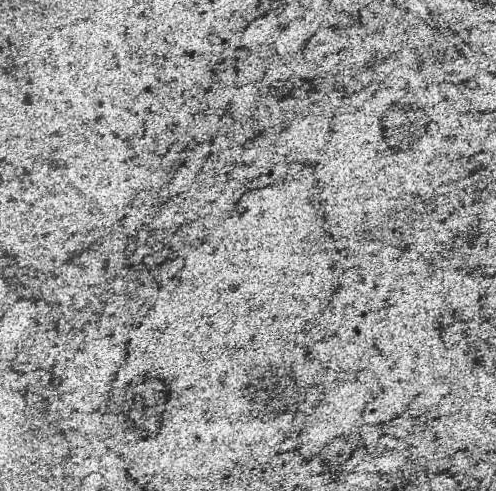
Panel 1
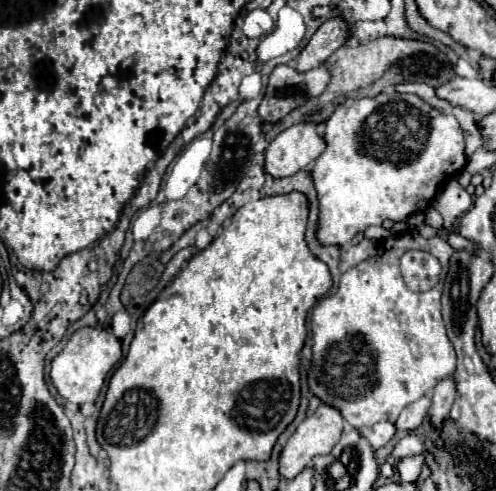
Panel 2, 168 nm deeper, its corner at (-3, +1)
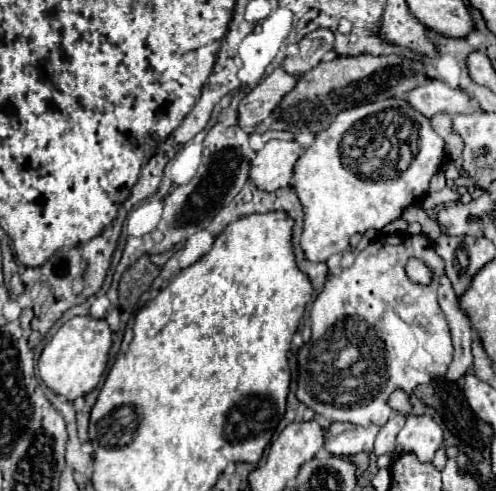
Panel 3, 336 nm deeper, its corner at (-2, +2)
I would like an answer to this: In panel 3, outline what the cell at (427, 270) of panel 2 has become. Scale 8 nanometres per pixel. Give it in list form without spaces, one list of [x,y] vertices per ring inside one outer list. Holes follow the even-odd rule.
[[[415,257],[407,261],[405,271],[407,271],[409,279],[411,279],[413,283],[419,283],[419,285],[429,285],[431,279],[433,279],[433,271],[431,271],[431,267],[425,265],[421,259],[415,259]]]

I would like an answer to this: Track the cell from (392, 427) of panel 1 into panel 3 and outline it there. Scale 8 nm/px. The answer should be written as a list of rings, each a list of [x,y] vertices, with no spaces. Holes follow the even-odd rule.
[[[331,423],[325,433],[325,449],[333,455],[355,455],[361,451],[373,451],[373,441],[379,433],[379,425],[353,427],[351,423]]]

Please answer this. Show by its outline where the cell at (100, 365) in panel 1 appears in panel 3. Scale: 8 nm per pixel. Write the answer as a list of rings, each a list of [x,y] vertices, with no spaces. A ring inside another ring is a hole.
[[[93,317],[69,319],[65,325],[59,327],[59,331],[53,335],[53,339],[47,343],[47,347],[41,353],[39,359],[41,381],[51,391],[67,397],[69,401],[75,401],[77,397],[85,397],[97,387],[101,375],[107,369],[111,343],[113,343],[111,329],[105,319],[93,319]]]

